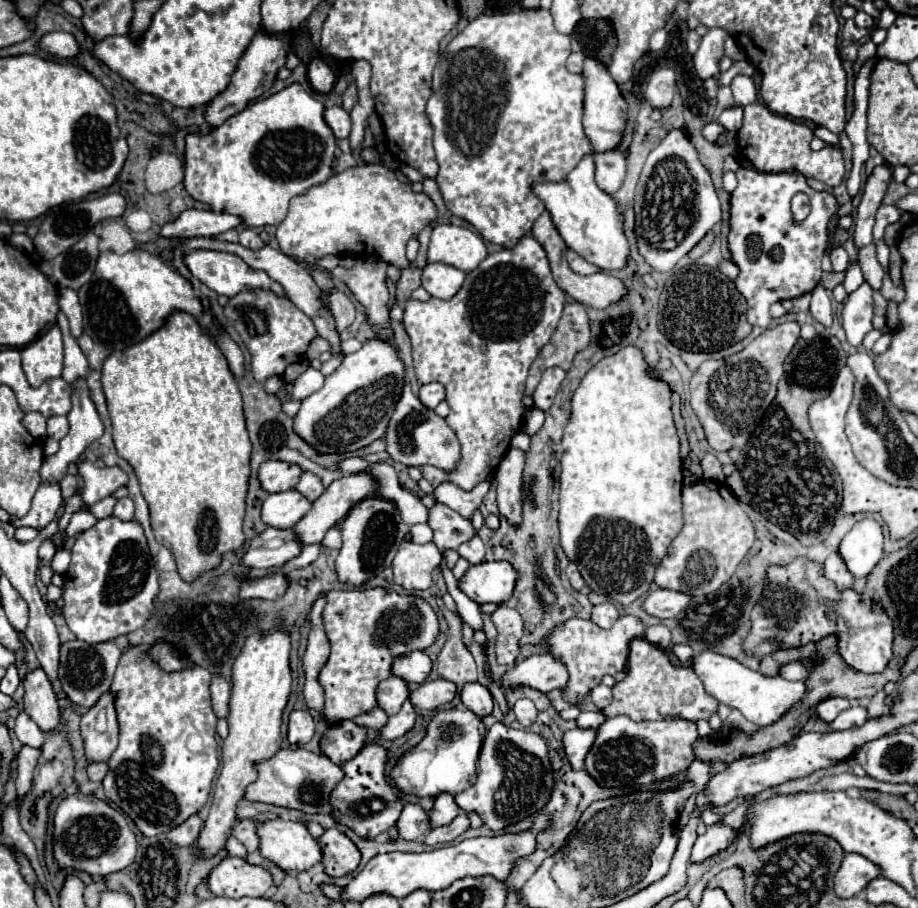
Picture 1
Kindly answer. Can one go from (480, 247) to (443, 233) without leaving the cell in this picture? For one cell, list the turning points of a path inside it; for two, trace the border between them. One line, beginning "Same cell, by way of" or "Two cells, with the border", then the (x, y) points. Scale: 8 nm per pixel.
Same cell, by way of (471, 237)

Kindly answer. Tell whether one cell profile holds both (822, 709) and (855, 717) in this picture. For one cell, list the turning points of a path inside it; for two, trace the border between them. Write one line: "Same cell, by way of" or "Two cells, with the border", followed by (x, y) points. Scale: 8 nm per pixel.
Two cells, with the border (830, 723), (831, 721), (834, 721), (842, 712), (845, 712), (848, 708), (851, 708), (853, 705)

